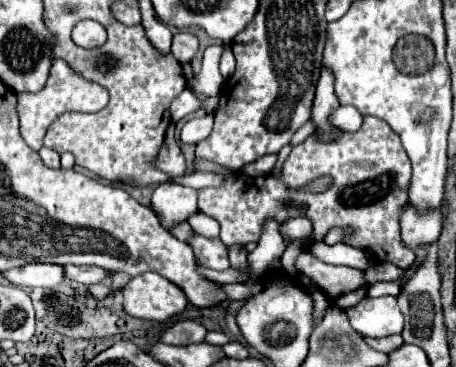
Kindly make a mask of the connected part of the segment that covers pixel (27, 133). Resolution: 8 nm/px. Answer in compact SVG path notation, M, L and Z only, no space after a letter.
M54 59L48 83L38 93L20 93L18 95L18 113L20 113L20 133L26 145L30 145L34 151L42 147L44 133L48 131L48 125L52 121L66 113L66 111L80 111L80 113L96 113L108 103L108 91L100 87L98 83L92 83L80 75L76 75L74 69L62 59Z

